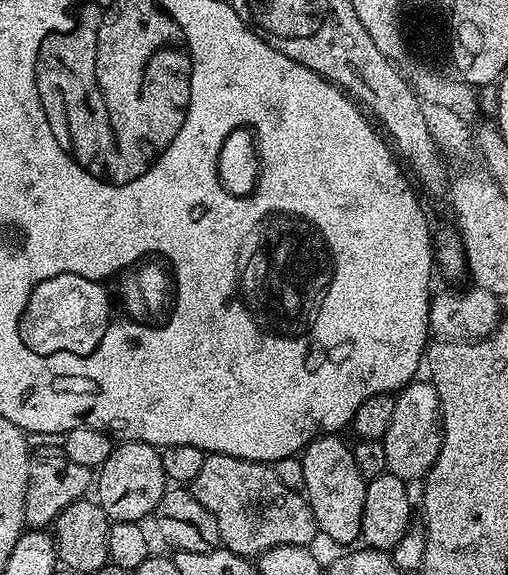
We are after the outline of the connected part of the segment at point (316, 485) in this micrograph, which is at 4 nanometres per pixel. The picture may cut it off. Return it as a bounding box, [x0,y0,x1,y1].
[299,434,366,543]

